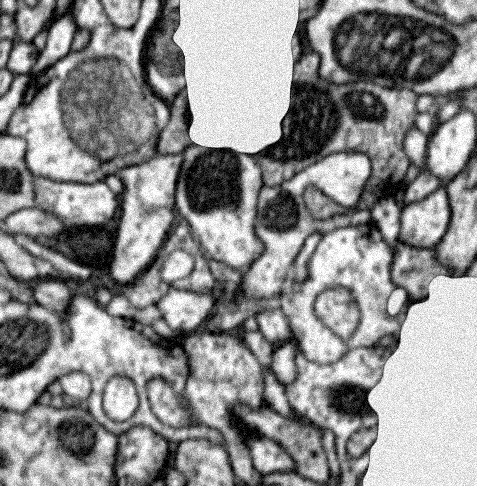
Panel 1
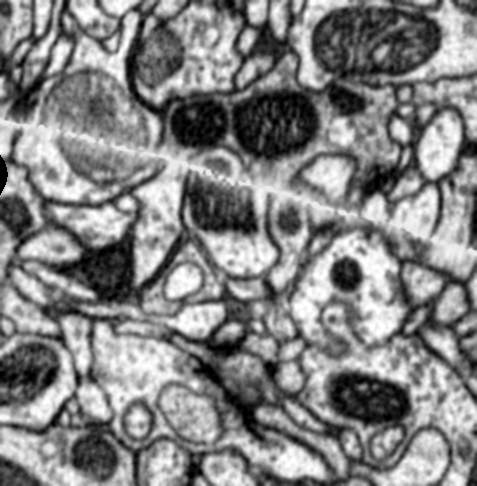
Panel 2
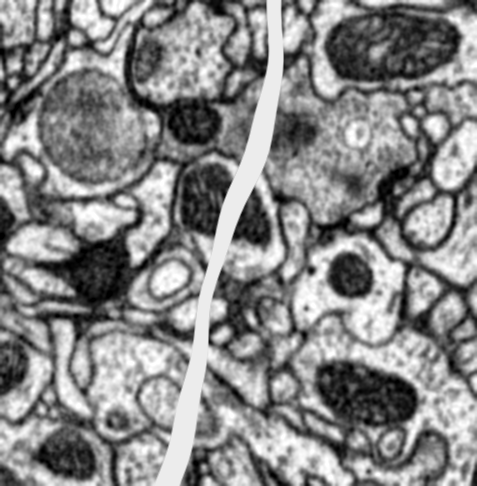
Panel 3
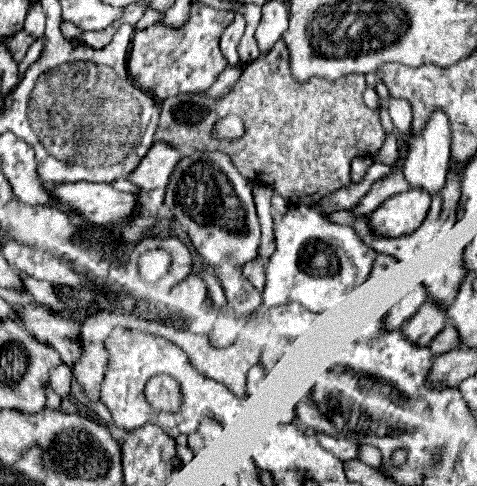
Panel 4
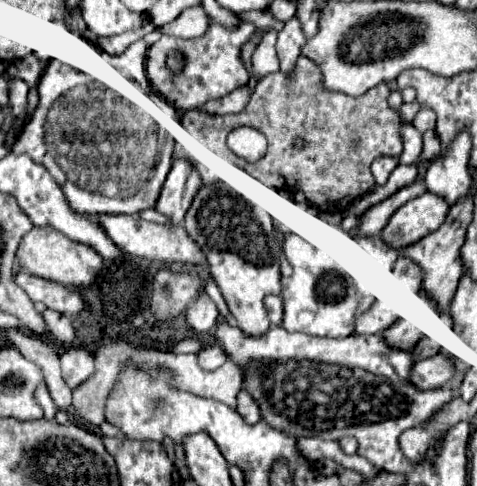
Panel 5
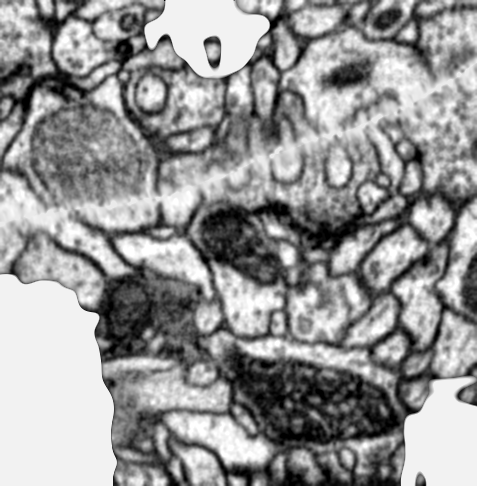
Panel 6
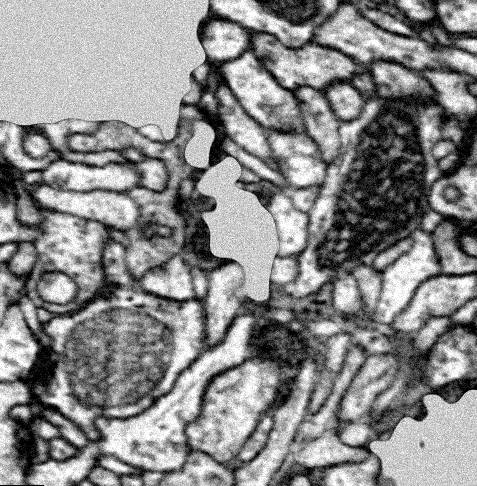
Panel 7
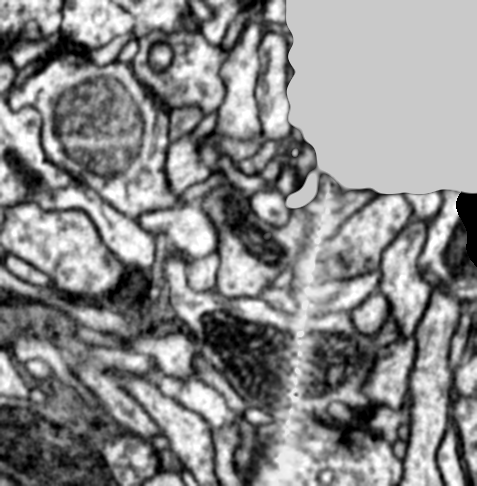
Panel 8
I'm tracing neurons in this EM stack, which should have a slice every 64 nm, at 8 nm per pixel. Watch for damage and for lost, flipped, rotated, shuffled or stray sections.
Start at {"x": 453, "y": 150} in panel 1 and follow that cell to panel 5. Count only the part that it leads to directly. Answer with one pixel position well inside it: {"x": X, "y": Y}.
{"x": 448, "y": 177}

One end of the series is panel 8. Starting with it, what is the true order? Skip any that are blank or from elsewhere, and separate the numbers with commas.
8, 7, 6, 5, 4, 3, 2, 1

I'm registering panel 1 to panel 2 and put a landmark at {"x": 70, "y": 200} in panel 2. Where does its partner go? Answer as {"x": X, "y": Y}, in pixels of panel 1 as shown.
{"x": 68, "y": 178}

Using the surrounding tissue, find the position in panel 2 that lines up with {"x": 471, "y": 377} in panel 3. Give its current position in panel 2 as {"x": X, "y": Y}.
{"x": 465, "y": 377}

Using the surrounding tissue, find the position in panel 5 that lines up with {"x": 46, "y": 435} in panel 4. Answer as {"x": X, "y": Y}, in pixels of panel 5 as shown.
{"x": 43, "y": 446}

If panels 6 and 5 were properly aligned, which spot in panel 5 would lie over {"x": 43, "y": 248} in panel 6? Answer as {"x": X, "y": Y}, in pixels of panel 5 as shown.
{"x": 46, "y": 232}

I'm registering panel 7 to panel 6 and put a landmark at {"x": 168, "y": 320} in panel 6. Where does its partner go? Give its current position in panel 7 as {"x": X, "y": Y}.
{"x": 286, "y": 311}

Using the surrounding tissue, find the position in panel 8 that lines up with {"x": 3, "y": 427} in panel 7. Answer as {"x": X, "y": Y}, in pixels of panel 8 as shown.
{"x": 14, "y": 18}

